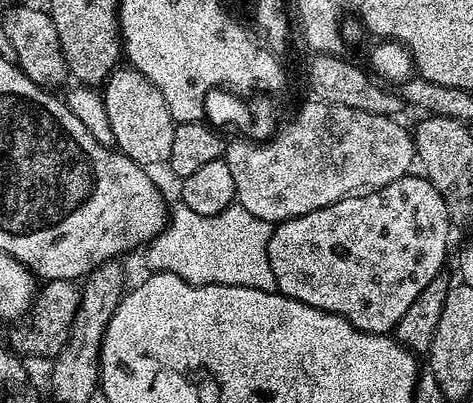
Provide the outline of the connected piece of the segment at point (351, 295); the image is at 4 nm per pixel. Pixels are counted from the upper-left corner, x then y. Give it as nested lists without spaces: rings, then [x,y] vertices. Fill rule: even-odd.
[[[408,175],[380,189],[354,194],[329,207],[309,211],[309,215],[278,222],[269,239],[269,267],[273,267],[276,290],[309,307],[341,315],[355,329],[390,334],[401,315],[409,311],[413,299],[444,272],[447,240],[453,232],[445,199],[441,199],[426,176],[415,176]]]

